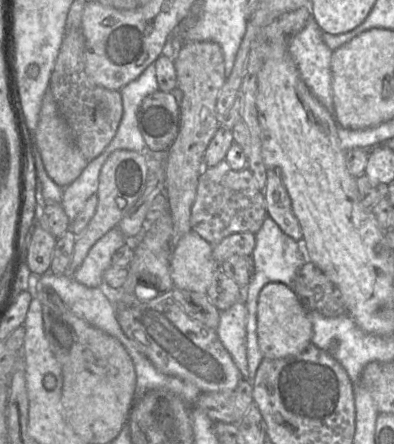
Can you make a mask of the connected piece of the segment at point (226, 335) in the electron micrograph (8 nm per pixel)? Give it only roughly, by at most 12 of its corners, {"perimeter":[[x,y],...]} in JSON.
{"perimeter":[[243,299],[220,311],[218,337],[243,380],[248,311]]}

